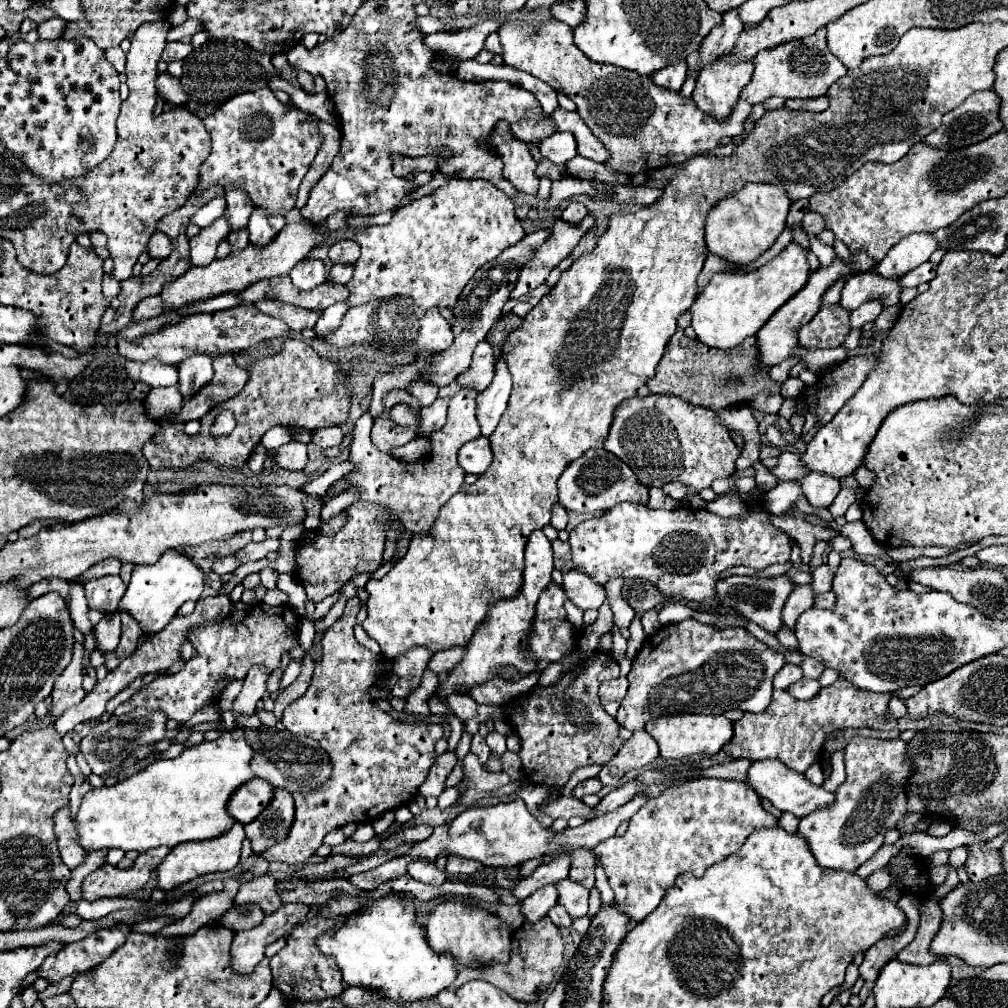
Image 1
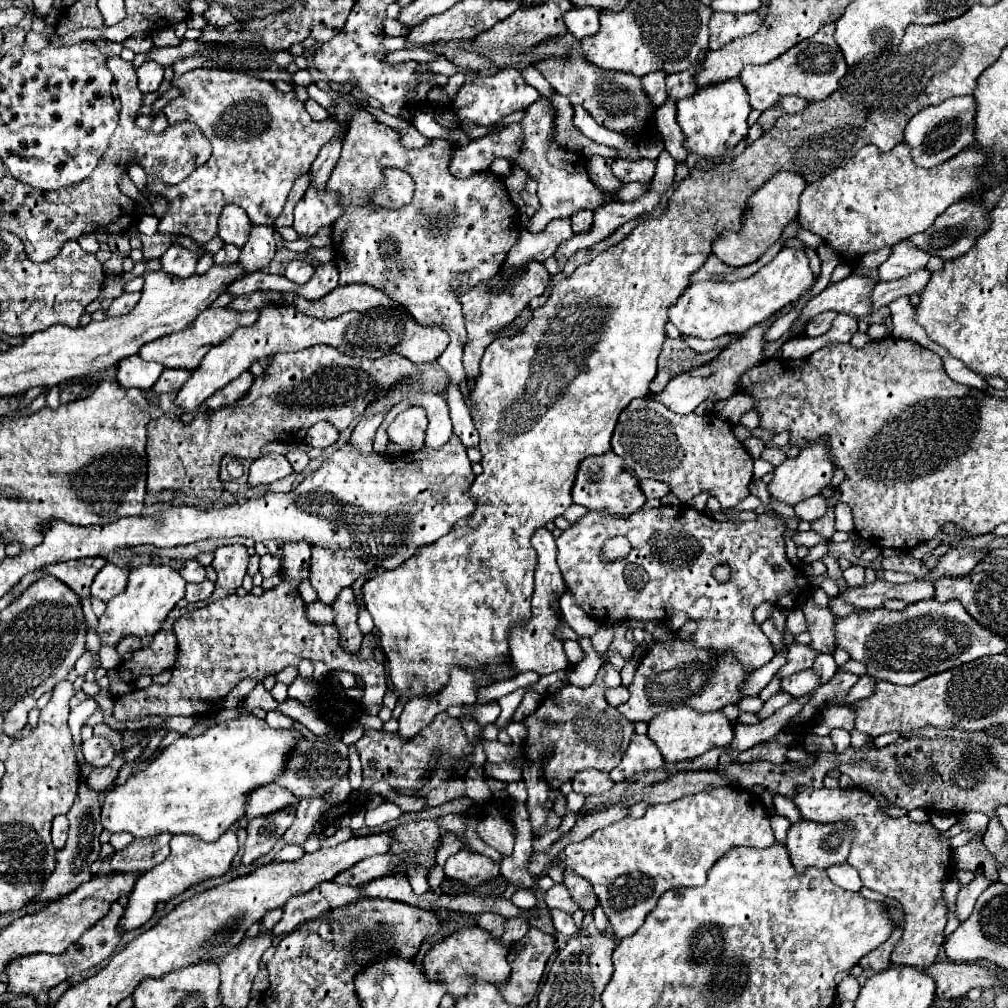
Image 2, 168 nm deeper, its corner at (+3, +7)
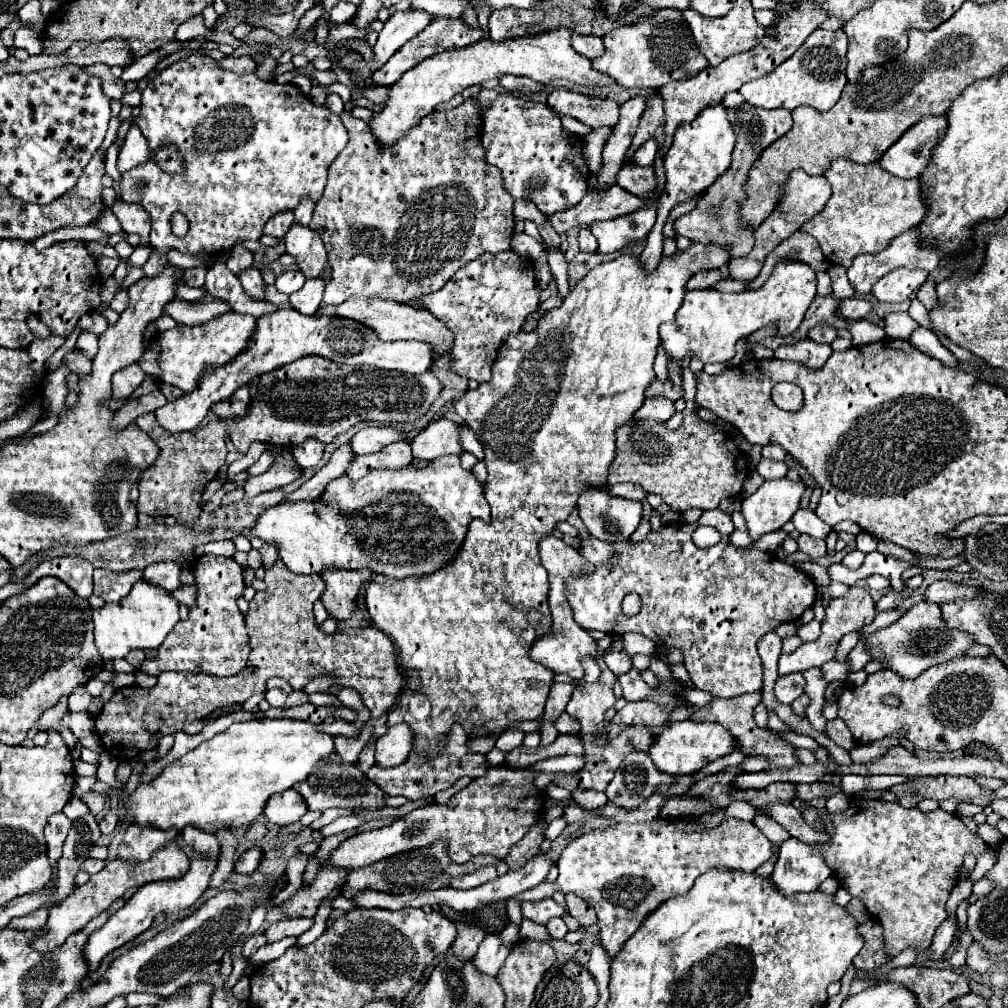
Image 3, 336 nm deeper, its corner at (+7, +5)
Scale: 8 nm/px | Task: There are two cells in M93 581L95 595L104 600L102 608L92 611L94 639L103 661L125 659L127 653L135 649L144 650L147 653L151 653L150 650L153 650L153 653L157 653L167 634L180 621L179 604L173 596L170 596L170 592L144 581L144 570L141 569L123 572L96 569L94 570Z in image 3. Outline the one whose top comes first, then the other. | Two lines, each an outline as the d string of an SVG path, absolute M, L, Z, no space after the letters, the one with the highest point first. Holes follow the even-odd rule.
M94 570L94 593L104 600L104 603L118 603L128 596L133 585L144 580L144 570L128 570L112 572L110 570Z
M141 580L118 603L104 603L102 608L92 611L94 639L103 661L125 659L131 650L140 649L157 653L167 634L180 621L179 604L170 592L160 586Z

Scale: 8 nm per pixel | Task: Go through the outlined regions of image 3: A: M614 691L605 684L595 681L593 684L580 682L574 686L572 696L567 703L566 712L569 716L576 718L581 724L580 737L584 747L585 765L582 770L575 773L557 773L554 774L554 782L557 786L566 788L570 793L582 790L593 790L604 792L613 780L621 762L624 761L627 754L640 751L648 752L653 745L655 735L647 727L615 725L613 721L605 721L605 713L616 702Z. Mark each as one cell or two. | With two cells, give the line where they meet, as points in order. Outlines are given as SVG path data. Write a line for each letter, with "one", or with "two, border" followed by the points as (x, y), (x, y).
A: one

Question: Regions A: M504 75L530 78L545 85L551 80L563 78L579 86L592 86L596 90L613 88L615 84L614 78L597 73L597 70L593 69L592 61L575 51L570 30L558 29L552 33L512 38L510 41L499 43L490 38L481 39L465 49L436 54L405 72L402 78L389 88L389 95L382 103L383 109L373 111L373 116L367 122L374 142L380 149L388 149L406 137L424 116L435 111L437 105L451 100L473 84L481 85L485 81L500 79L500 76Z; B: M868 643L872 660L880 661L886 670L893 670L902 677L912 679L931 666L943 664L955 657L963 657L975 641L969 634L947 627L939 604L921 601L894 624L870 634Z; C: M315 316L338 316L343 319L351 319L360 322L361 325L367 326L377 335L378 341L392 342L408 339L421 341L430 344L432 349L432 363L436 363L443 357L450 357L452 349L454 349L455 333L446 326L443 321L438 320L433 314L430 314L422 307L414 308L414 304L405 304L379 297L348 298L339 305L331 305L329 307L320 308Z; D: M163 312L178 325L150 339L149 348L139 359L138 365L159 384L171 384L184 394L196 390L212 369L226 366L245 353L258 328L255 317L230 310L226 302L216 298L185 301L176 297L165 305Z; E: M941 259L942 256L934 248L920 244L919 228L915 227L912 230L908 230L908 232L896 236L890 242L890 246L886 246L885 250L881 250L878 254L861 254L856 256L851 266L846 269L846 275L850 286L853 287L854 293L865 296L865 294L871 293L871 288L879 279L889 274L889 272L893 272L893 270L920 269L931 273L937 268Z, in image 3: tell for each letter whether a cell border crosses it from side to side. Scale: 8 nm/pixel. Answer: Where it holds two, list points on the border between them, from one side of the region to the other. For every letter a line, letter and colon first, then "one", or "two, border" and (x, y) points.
A: one
B: one
C: one
D: two, border (230, 310), (225, 310), (203, 323), (196, 325), (180, 323), (178, 325)
E: one

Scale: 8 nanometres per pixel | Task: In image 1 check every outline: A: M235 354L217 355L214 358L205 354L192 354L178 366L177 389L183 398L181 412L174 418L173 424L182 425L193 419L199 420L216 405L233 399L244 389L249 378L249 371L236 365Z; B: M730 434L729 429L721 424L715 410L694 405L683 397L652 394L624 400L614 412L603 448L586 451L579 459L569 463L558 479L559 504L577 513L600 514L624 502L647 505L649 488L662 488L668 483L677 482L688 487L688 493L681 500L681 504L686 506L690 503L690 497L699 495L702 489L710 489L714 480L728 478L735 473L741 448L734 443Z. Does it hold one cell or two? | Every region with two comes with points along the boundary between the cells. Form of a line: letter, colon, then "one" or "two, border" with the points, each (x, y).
A: two, border (213, 358), (213, 376), (210, 382), (191, 398), (183, 402)
B: two, border (602, 448), (615, 454), (633, 472), (637, 479), (648, 488)

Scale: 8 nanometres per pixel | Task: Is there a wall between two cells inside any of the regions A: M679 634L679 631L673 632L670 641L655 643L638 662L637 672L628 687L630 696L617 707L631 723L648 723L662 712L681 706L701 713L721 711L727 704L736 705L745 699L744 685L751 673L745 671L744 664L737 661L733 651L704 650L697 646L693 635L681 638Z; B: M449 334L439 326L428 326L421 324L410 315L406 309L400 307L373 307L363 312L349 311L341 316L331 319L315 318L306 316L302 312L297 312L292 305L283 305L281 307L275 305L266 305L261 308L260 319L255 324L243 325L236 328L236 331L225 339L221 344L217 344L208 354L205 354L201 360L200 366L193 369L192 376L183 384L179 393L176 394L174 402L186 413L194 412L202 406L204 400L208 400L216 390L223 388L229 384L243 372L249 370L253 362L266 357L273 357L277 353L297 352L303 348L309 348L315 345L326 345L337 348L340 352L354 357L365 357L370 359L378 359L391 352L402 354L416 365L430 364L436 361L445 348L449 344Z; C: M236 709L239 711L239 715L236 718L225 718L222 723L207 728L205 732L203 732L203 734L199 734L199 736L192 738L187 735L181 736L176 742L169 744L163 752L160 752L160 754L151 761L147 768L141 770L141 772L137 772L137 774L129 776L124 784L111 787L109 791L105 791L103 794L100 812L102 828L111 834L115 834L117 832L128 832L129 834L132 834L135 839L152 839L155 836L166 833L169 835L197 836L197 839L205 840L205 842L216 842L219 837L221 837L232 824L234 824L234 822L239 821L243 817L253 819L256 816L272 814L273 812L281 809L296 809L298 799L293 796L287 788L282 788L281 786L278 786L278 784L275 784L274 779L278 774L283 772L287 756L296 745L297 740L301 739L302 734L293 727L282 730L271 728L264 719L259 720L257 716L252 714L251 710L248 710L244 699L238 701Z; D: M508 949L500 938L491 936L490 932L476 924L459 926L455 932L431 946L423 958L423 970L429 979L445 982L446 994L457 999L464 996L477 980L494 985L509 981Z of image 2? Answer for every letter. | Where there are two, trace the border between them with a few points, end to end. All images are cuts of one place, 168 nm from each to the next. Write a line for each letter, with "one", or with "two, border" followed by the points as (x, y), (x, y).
A: one
B: one
C: two, border (273, 781), (255, 787), (245, 797), (244, 816)
D: one

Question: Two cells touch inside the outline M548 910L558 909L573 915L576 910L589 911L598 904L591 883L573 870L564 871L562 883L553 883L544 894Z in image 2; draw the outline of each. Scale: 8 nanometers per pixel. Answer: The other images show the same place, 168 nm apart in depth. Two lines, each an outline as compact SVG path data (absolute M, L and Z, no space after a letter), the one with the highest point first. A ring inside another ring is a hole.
M573 870L564 871L562 883L565 884L570 892L570 896L573 896L573 899L577 901L582 911L592 910L598 904L597 895L595 895L589 880L582 878L582 876L573 872Z
M553 883L550 890L544 894L544 902L548 910L558 909L573 915L579 910L579 904L570 896L570 892L563 883Z

